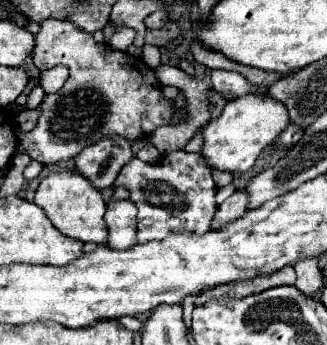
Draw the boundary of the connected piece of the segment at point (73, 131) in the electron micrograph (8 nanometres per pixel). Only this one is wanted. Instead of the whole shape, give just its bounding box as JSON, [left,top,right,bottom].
[17,19,173,165]

